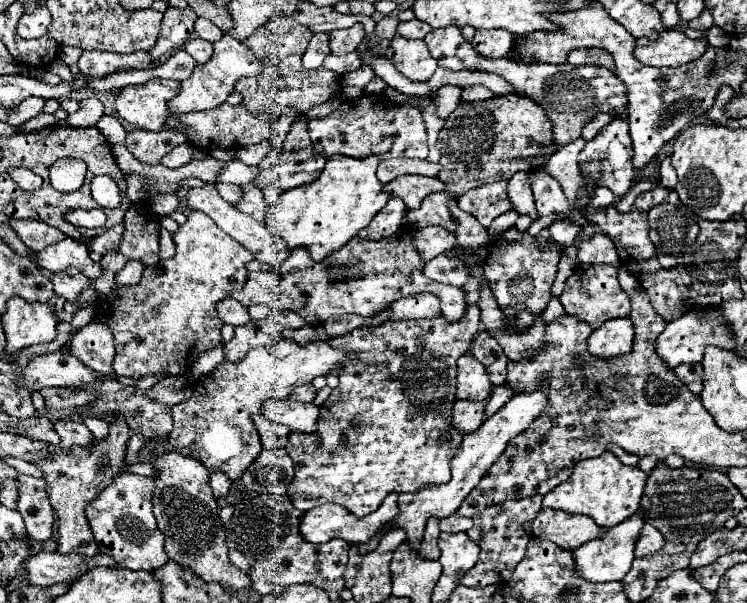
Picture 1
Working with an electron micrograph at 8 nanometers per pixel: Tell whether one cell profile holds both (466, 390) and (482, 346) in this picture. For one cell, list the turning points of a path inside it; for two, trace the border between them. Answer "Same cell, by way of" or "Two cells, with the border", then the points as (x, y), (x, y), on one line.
Two cells, with the border (469, 353), (485, 366), (491, 383), (494, 386)

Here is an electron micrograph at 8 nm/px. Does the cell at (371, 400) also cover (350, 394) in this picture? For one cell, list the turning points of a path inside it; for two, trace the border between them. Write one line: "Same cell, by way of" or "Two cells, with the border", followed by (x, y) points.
Same cell, by way of (357, 407)

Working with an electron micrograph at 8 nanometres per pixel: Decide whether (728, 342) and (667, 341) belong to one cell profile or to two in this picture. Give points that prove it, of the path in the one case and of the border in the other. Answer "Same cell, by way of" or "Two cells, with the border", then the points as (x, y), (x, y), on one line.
Same cell, by way of (696, 342), (695, 355), (666, 349)

